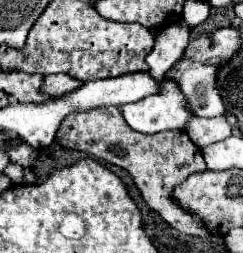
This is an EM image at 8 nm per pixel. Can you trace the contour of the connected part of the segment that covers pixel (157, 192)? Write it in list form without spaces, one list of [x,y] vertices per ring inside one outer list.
[[[99,107],[97,111],[69,115],[69,119],[59,127],[57,139],[67,149],[85,151],[131,173],[145,203],[155,209],[173,229],[193,237],[209,237],[209,231],[199,215],[185,211],[181,205],[177,205],[177,201],[173,201],[173,189],[179,183],[183,183],[193,173],[203,173],[207,169],[201,149],[189,139],[185,131],[161,131],[153,135],[137,133],[125,123],[117,107]]]

